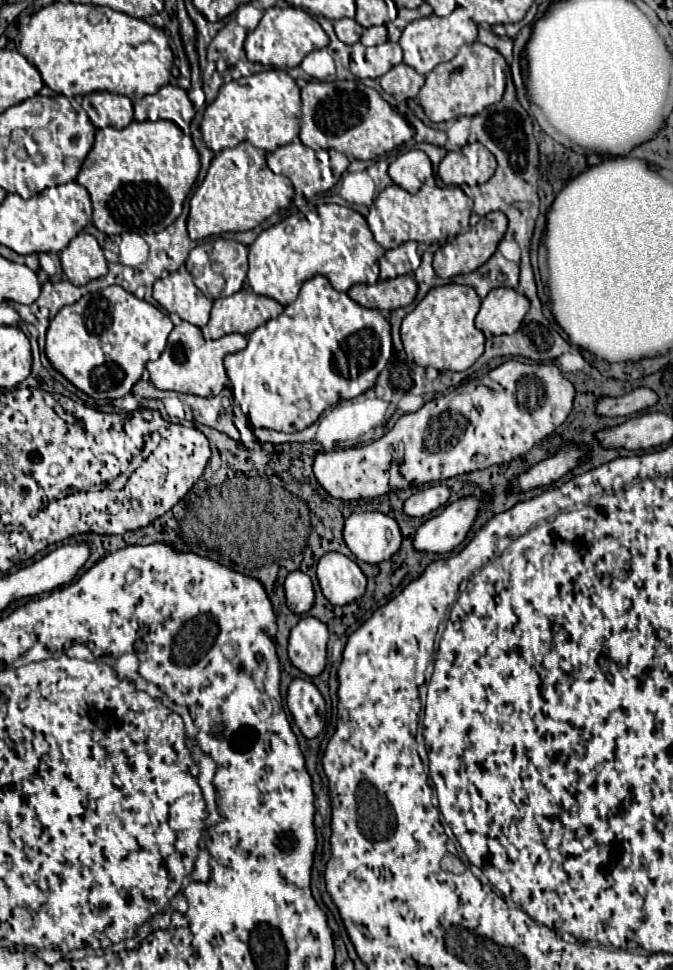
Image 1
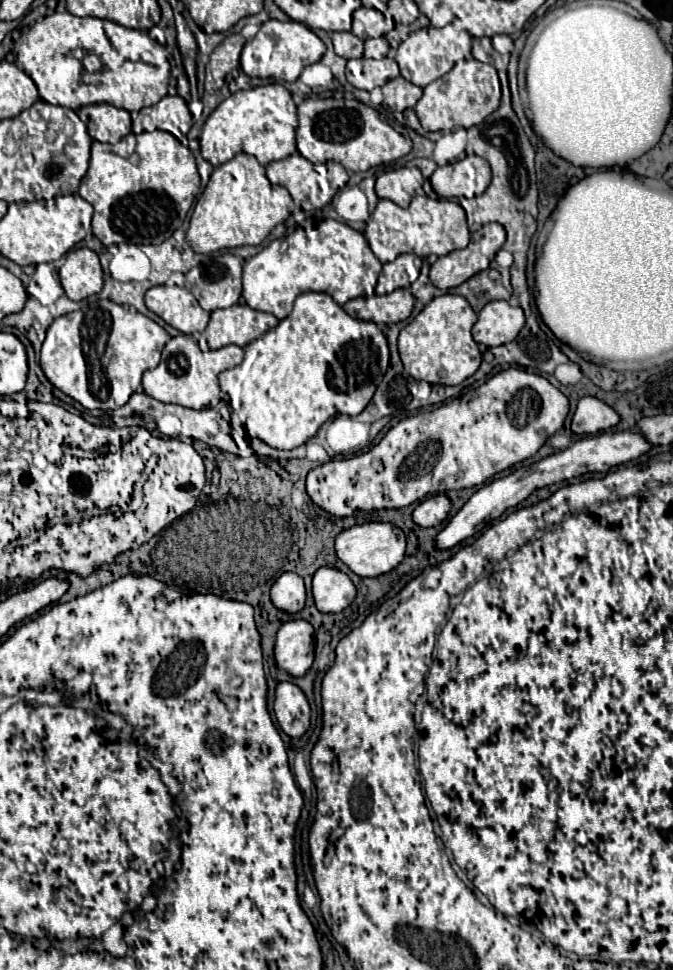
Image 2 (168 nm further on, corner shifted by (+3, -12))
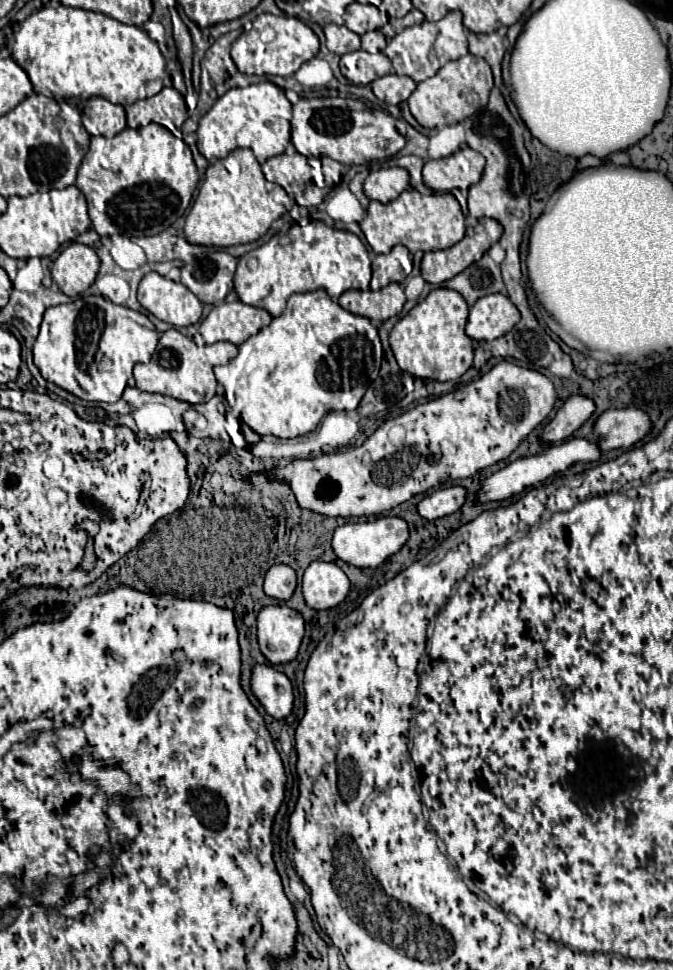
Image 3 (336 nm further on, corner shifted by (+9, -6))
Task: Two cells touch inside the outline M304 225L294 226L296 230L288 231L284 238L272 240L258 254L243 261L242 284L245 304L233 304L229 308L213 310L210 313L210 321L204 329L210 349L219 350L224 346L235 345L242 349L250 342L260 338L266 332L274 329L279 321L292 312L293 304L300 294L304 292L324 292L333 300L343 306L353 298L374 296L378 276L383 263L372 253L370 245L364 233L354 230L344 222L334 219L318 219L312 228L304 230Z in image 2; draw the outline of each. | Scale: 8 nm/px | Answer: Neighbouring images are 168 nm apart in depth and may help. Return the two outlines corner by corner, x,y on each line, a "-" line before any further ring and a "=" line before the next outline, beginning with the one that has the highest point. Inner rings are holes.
320,218
312,228
304,230
304,227
306,226
294,226
296,229
294,232
290,230
284,238
272,240
258,254
243,261
243,292
241,296
246,300
246,305
254,310
273,314
280,321
290,315
296,298
304,292
324,292
340,306
353,298
375,295
374,287
377,284
376,280
383,268
383,263
372,253
364,233
334,219
=
237,303
229,308
213,310
203,335
212,350
229,345
244,349
247,344
274,329
278,323
278,318
273,314

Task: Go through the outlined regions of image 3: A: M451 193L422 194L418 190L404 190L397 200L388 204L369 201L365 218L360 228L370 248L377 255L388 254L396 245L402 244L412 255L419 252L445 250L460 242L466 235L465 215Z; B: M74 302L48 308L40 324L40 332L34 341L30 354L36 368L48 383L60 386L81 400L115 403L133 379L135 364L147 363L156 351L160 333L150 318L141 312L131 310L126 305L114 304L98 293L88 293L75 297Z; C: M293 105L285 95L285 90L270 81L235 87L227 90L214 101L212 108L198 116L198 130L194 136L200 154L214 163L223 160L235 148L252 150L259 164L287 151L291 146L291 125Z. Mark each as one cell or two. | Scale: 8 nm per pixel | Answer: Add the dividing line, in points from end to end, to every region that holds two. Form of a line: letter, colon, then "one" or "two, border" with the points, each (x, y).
A: one
B: one
C: one

